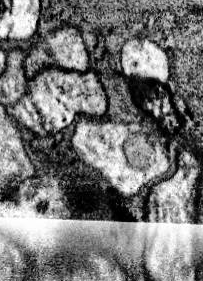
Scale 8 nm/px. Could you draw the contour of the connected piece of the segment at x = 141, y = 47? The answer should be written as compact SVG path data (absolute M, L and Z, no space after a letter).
M130 38L122 46L122 70L128 80L160 82L170 78L170 60L162 46L150 38Z

